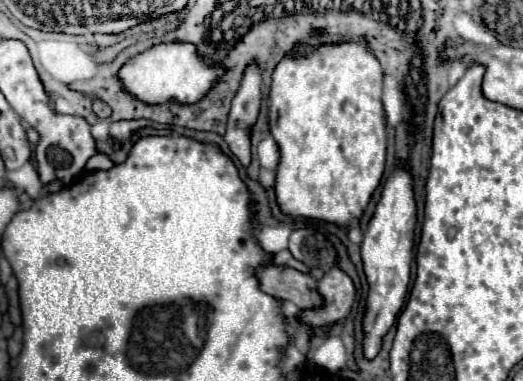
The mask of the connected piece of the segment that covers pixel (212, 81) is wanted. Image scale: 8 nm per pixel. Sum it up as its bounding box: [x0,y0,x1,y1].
[117,41,227,105]

